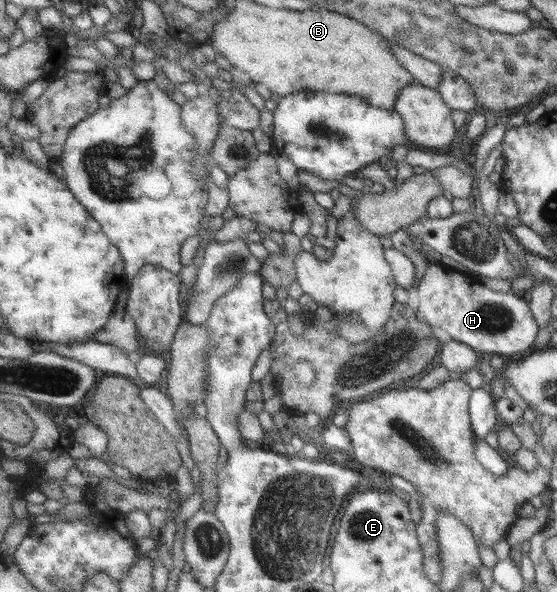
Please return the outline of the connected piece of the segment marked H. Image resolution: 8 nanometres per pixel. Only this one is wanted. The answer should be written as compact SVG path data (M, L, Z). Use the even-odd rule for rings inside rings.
M441 264L427 266L417 287L417 311L424 323L440 327L450 339L464 343L472 350L503 358L532 348L539 327L530 313L526 295L492 291L472 274L448 269Z

